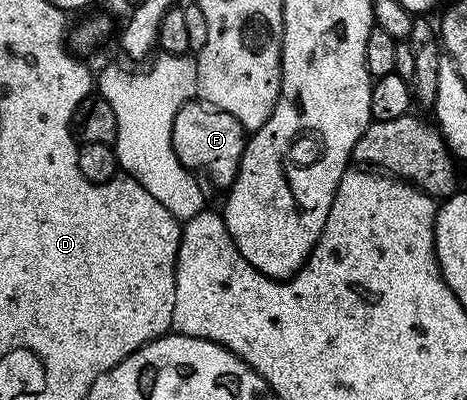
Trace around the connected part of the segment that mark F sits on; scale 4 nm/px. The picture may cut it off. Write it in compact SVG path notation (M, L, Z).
M197 98L190 100L182 106L179 114L175 114L175 126L171 130L173 149L182 166L194 174L200 174L206 181L209 179L221 190L228 190L235 182L241 156L245 153L246 139L245 127L231 118L231 114L213 108Z

